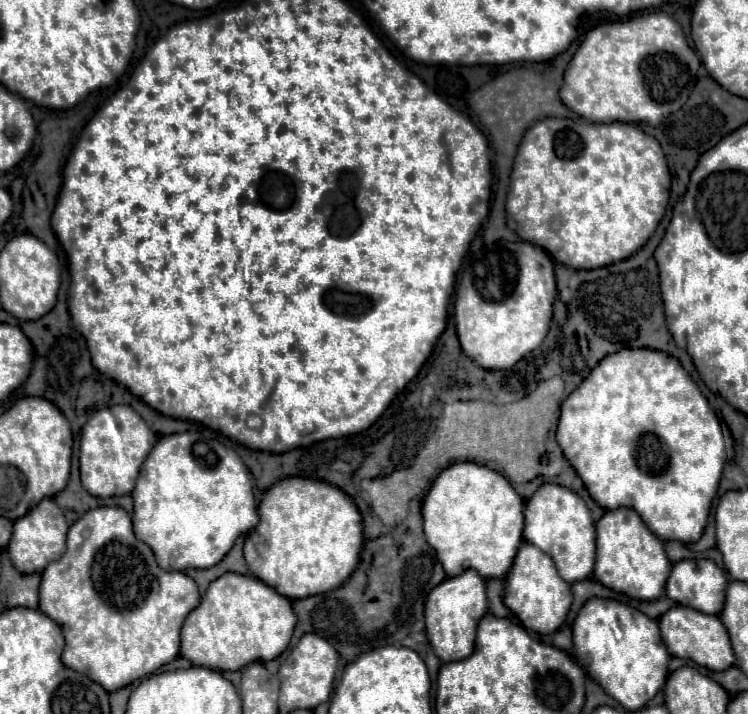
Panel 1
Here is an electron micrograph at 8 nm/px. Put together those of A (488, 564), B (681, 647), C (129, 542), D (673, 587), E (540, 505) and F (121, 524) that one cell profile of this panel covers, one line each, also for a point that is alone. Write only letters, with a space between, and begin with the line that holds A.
A
B
C F
D
E

